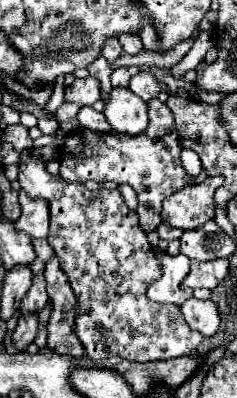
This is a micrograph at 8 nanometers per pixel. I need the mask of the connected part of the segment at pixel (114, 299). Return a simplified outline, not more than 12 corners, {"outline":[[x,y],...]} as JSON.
{"outline":[[47,172],[49,244],[81,304],[87,356],[189,356],[203,334],[151,302],[159,262],[119,190]]}

